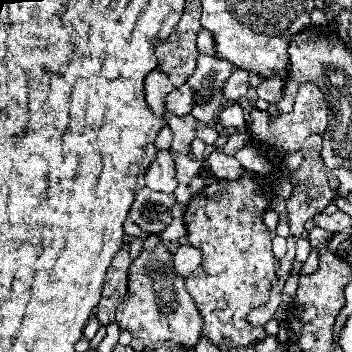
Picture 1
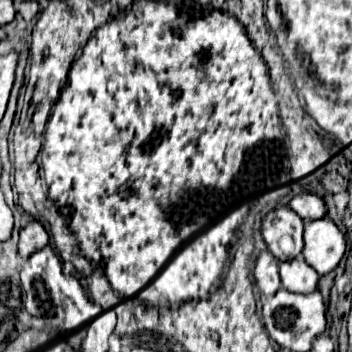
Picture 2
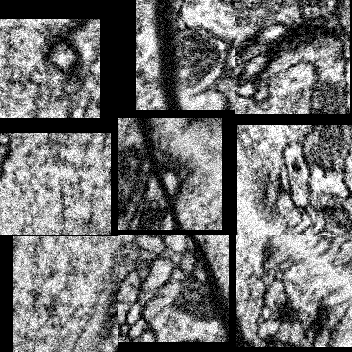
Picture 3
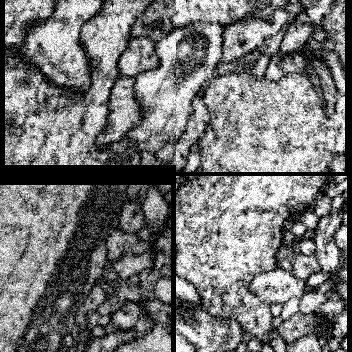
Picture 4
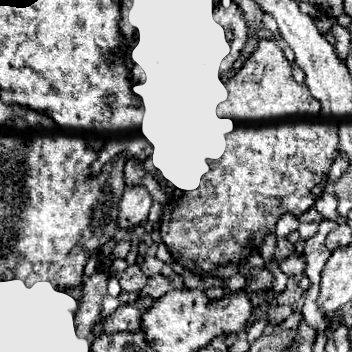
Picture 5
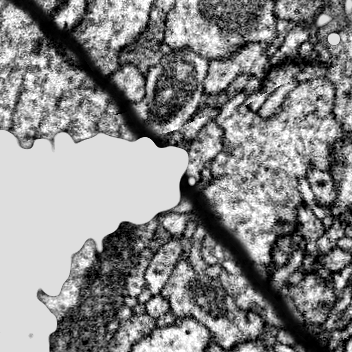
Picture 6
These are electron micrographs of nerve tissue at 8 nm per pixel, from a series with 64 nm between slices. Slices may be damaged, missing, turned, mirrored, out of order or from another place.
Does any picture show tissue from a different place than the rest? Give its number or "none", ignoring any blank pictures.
2

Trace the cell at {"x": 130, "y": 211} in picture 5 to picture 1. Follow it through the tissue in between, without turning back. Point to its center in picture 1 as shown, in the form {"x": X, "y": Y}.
{"x": 161, "y": 177}

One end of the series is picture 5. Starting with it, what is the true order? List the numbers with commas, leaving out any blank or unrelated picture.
5, 4, 6, 3, 1

